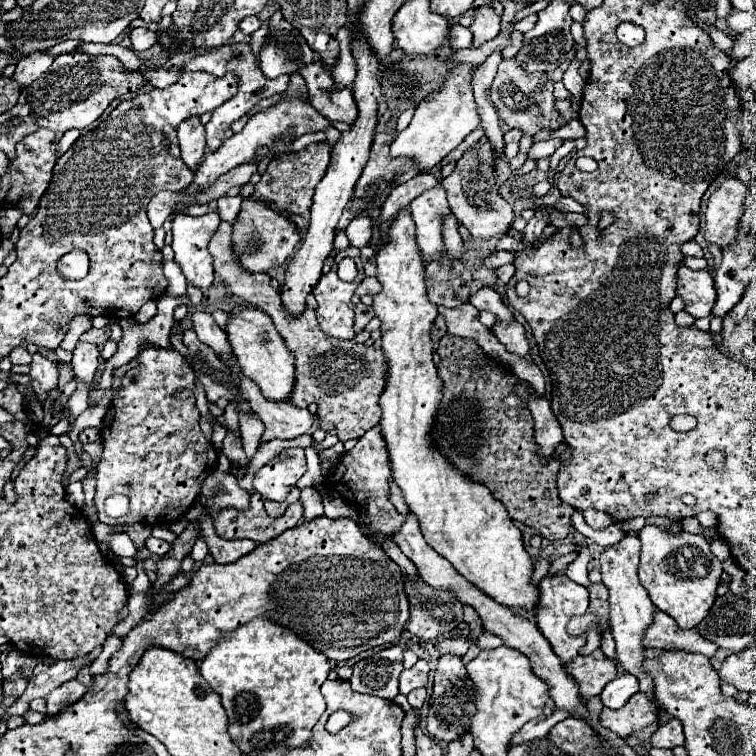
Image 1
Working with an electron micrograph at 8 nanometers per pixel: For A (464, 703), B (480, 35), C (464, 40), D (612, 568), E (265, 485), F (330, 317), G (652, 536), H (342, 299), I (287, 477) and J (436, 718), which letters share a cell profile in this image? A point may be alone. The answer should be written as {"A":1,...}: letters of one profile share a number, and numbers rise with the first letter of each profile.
{"A":1,"B":2,"C":3,"D":4,"E":5,"F":6,"G":7,"H":6,"I":5,"J":1}

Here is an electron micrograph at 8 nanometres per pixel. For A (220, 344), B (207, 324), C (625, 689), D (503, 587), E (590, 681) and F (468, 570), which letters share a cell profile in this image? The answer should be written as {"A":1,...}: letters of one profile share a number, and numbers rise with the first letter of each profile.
{"A":1,"B":1,"C":2,"D":3,"E":4,"F":3}

